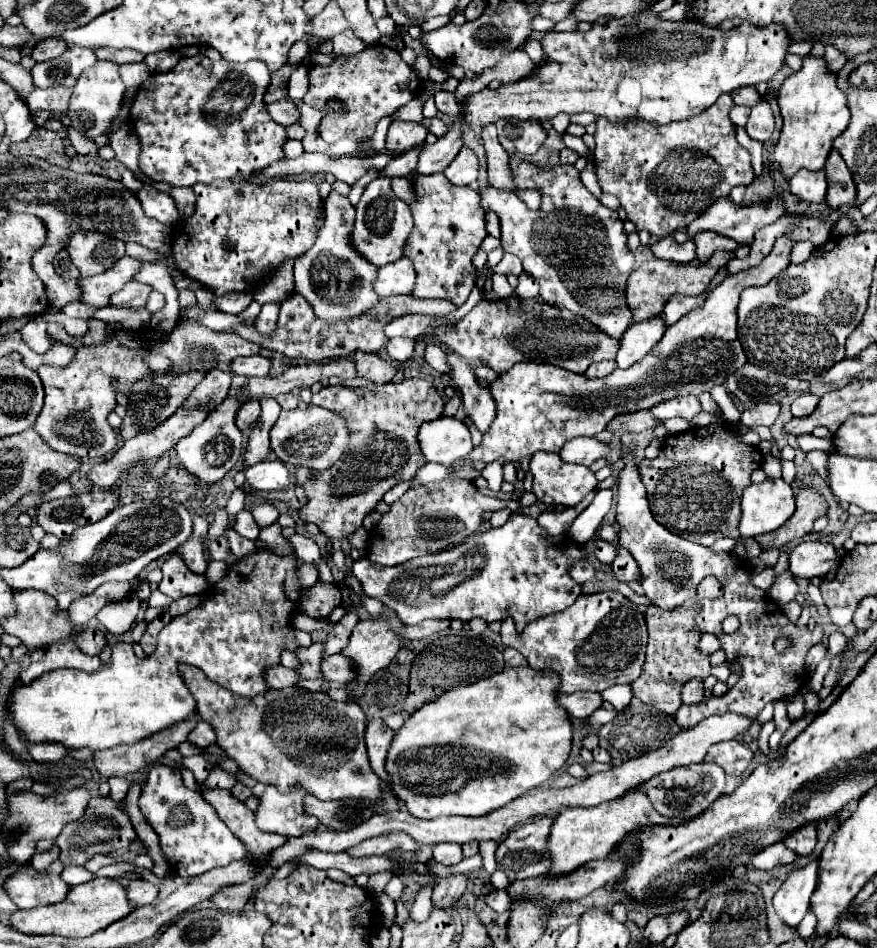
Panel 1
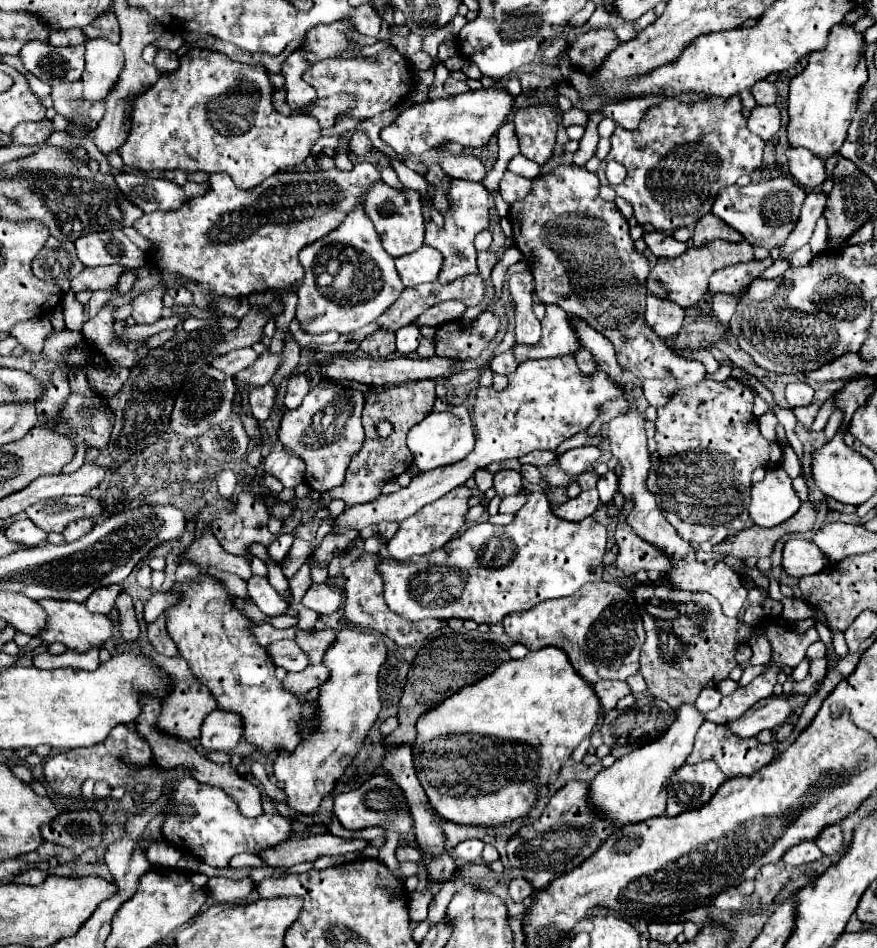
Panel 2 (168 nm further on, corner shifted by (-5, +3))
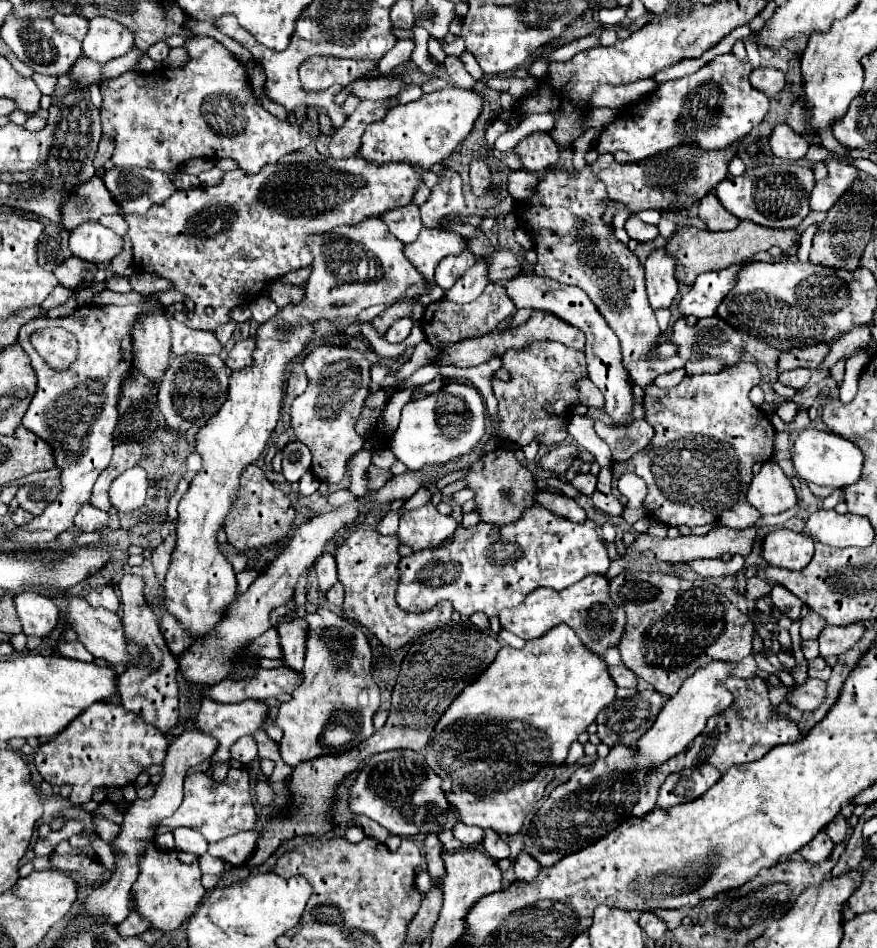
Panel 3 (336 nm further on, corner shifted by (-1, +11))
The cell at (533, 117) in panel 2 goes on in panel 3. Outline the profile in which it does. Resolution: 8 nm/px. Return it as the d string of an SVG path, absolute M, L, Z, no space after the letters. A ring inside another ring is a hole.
M537 131L521 139L515 151L521 155L523 167L529 171L541 171L559 161L559 147L547 131Z

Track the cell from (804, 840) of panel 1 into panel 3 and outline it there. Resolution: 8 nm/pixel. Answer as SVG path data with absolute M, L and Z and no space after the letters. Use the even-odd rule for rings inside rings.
M839 815L825 827L825 833L829 835L829 839L833 843L841 843L845 839L845 829L847 829L847 821L843 815Z

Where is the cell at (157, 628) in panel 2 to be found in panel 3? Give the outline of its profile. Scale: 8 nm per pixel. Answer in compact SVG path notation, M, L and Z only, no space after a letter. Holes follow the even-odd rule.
M165 613L161 619L159 619L159 629L165 637L165 643L169 647L169 651L179 657L185 649L189 649L193 645L193 641L189 641L189 633L185 633L181 629L181 625L177 625L177 619L175 617L169 617L169 613Z

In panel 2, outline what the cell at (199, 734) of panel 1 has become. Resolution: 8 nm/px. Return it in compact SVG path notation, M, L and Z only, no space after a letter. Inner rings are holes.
M215 709L201 725L201 745L205 751L231 751L243 737L243 719L237 713Z

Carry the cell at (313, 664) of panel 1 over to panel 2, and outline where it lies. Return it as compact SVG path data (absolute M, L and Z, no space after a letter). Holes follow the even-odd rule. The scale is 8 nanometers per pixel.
M277 641L273 645L267 645L267 653L273 663L285 671L301 671L309 665L307 655L297 647L295 641Z

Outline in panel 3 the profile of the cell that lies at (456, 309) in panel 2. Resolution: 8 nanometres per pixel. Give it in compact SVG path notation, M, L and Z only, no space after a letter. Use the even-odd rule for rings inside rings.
M479 259L471 269L467 269L467 273L463 273L461 279L457 279L457 283L451 289L443 291L443 301L453 301L453 303L471 303L473 299L477 299L483 289L487 287L487 269L485 263Z

